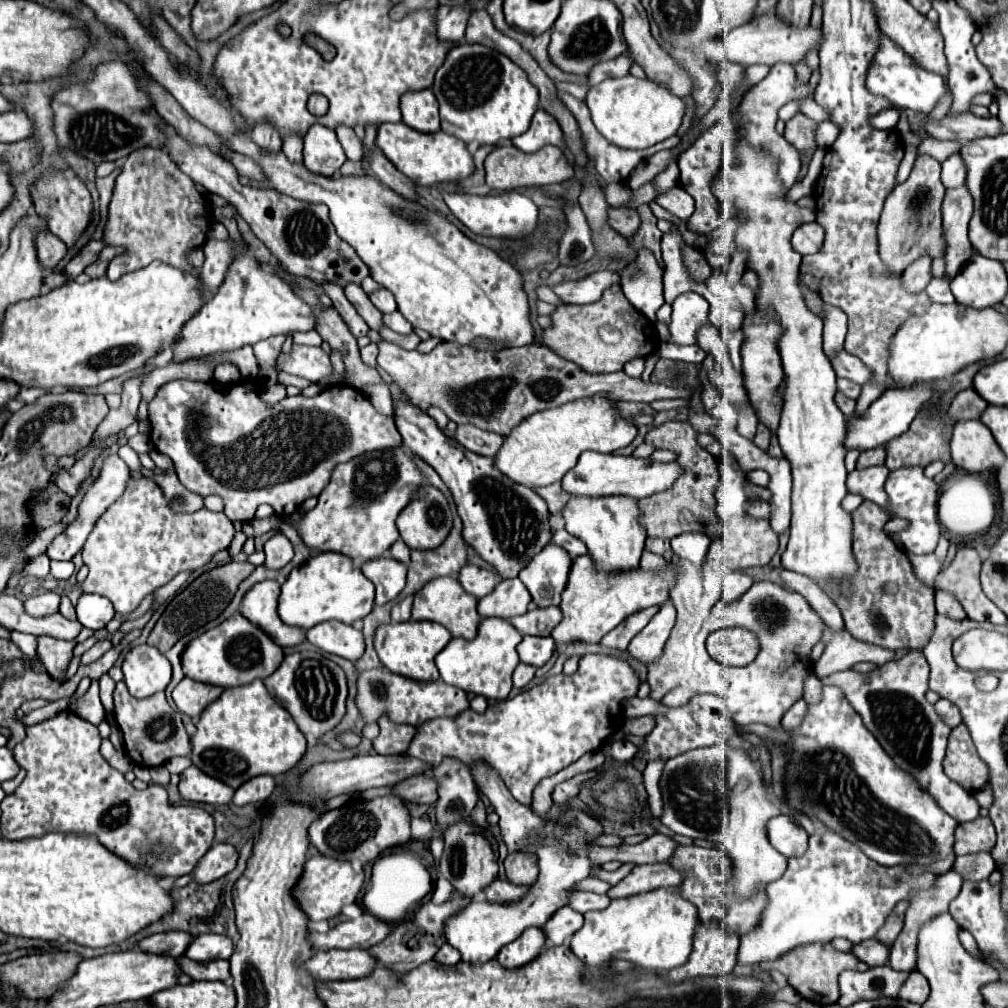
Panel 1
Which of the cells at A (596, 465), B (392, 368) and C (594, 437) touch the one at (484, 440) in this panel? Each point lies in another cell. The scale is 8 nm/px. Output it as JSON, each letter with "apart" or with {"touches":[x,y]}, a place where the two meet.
{"A":"apart","B":{"touches":[482,428]},"C":{"touches":[499,448]}}

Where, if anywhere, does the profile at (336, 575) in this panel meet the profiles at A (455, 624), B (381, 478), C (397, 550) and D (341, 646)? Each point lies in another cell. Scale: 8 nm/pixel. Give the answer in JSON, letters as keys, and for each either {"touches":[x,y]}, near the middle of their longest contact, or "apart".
{"A":"apart","B":{"touches":[341,553]},"C":"apart","D":{"touches":[330,620]}}

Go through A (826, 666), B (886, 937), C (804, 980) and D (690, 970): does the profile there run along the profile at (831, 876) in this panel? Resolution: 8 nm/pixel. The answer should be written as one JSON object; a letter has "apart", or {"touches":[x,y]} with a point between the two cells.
{"A":"apart","B":{"touches":[888,915]},"C":{"touches":[793,949]},"D":{"touches":[738,949]}}

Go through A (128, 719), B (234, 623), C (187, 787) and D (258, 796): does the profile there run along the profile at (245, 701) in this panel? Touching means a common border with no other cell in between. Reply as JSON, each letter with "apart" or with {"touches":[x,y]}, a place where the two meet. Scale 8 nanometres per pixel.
{"A":{"touches":[191,746]},"B":{"touches":[243,684]},"C":{"touches":[213,776]},"D":{"touches":[256,776]}}

